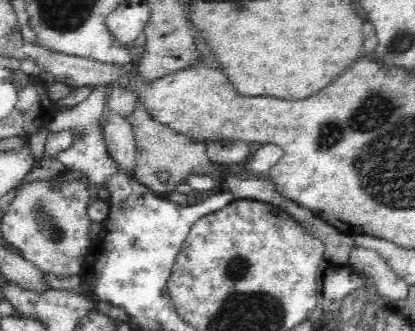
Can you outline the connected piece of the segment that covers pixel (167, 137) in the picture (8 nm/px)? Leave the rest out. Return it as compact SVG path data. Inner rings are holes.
M136 96L134 110L132 114L129 114L129 123L132 125L135 136L136 168L134 168L134 176L142 185L157 193L159 197L164 198L168 192L177 190L177 187L186 183L191 175L210 174L216 167L207 156L206 145L176 134L169 126L154 119L140 97ZM164 171L170 174L167 182L161 182L157 176L158 172Z

